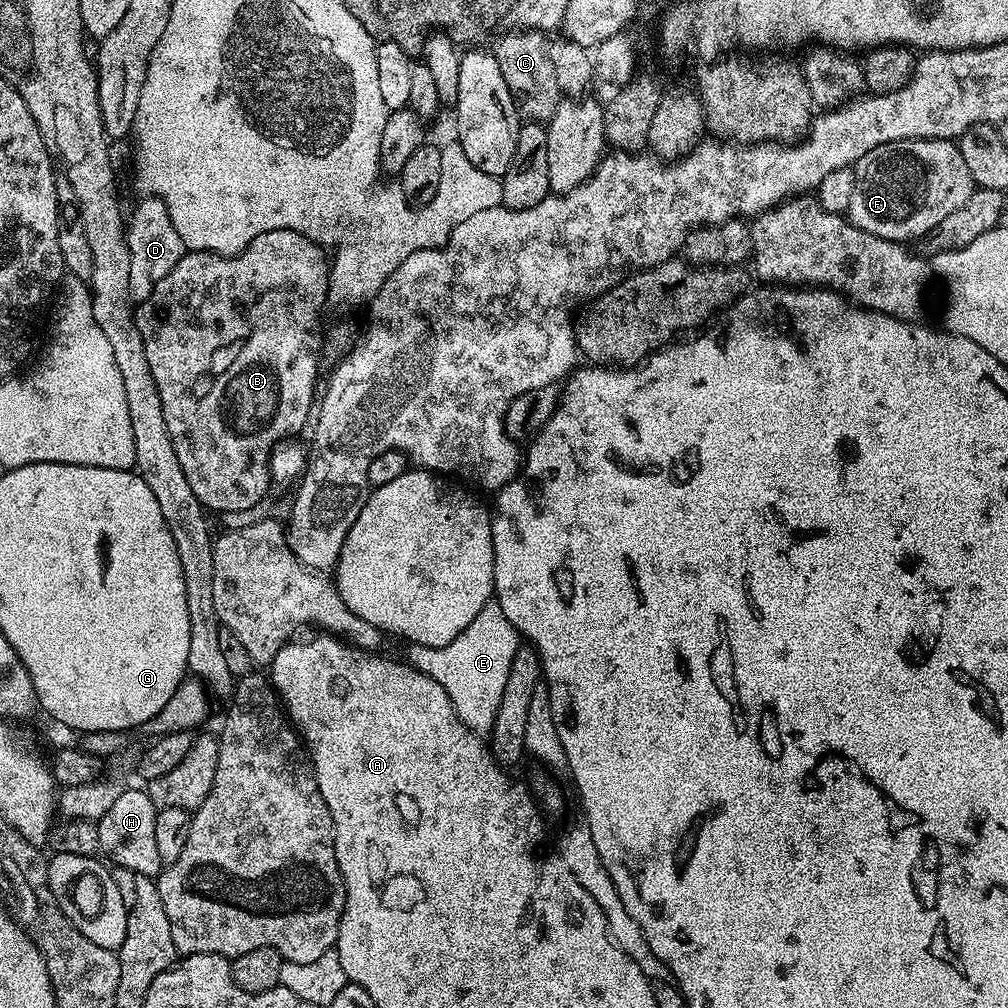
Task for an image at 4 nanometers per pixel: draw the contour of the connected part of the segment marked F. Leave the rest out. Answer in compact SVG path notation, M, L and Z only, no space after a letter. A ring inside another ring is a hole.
M899 140L874 146L870 154L862 154L852 168L854 194L846 213L854 226L878 238L897 242L918 241L934 230L944 218L958 210L970 198L974 185L970 170L962 159L959 147L951 140Z

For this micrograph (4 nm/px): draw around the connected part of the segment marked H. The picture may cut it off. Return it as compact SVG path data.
M125 787L118 794L114 806L110 806L110 810L106 810L106 814L102 814L102 818L96 824L100 852L108 855L107 859L117 868L125 868L137 876L159 877L162 865L154 839L157 811L156 804L148 797L143 787Z

